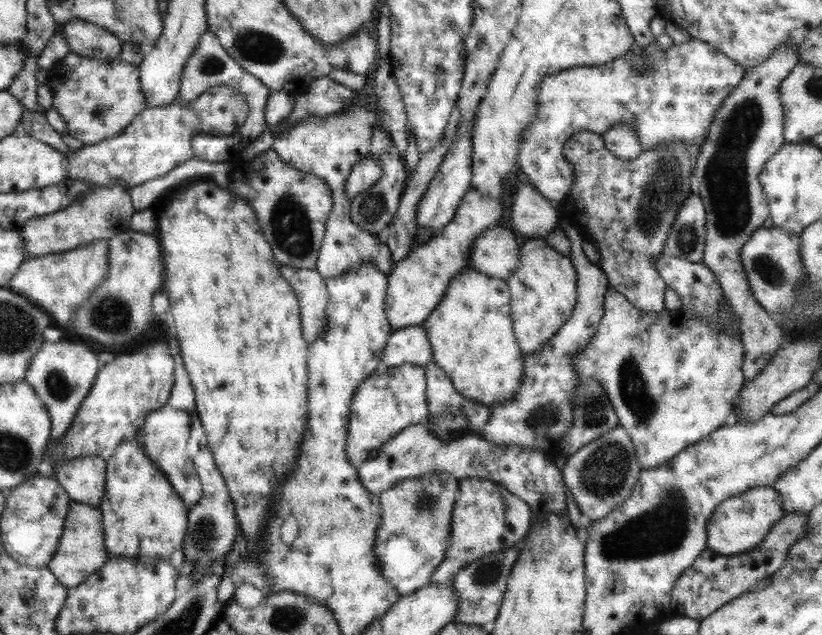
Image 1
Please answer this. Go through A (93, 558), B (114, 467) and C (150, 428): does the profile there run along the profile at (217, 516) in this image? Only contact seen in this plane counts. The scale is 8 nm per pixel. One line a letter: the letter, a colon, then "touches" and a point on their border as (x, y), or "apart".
A: apart
B: touches (185, 524)
C: touches (199, 484)

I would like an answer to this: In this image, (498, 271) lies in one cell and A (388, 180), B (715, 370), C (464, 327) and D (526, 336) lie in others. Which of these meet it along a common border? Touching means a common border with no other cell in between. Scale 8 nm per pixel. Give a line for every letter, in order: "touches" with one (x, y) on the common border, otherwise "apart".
A: apart
B: apart
C: touches (484, 274)
D: touches (515, 264)

